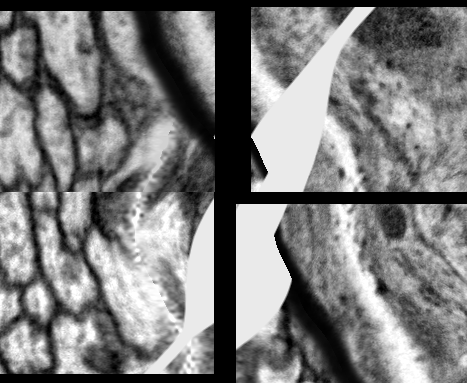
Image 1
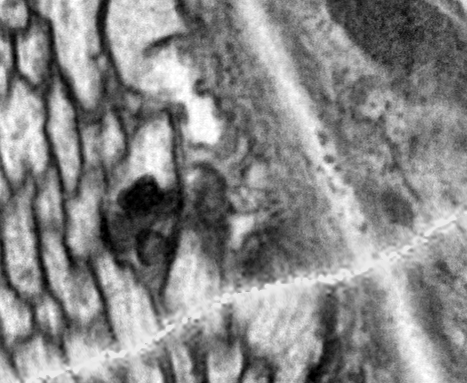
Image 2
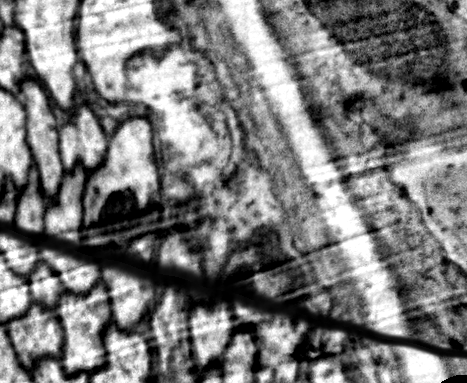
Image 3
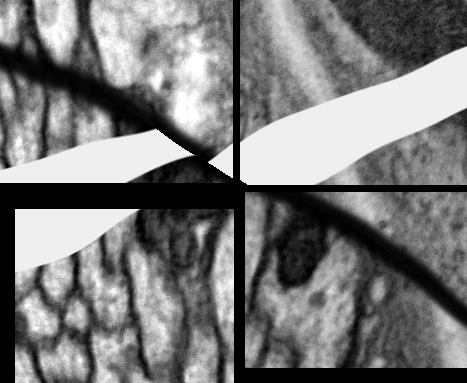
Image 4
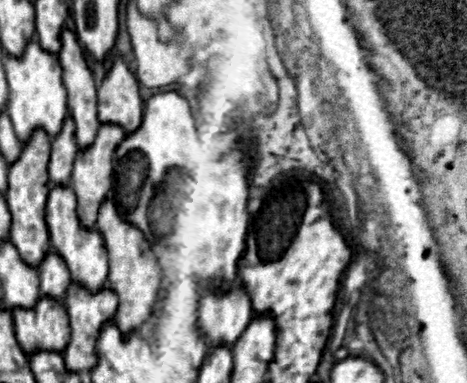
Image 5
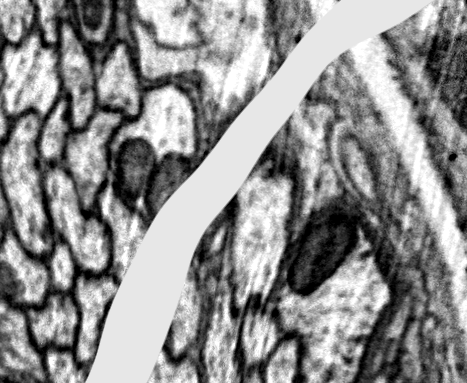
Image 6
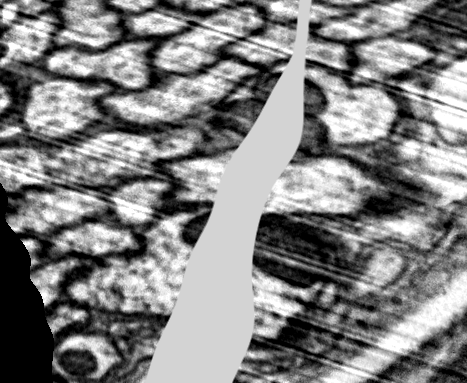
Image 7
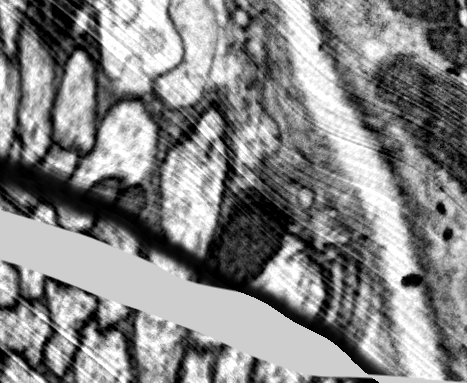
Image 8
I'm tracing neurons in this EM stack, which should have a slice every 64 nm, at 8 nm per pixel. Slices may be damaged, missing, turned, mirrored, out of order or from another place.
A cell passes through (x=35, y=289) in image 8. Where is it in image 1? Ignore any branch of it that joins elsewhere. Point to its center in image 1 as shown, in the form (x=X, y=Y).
(x=39, y=306)

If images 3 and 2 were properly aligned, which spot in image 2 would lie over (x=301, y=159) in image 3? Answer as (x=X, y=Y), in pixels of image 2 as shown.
(x=321, y=155)

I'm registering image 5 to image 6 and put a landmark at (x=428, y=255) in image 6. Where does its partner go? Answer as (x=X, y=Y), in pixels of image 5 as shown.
(x=388, y=212)

